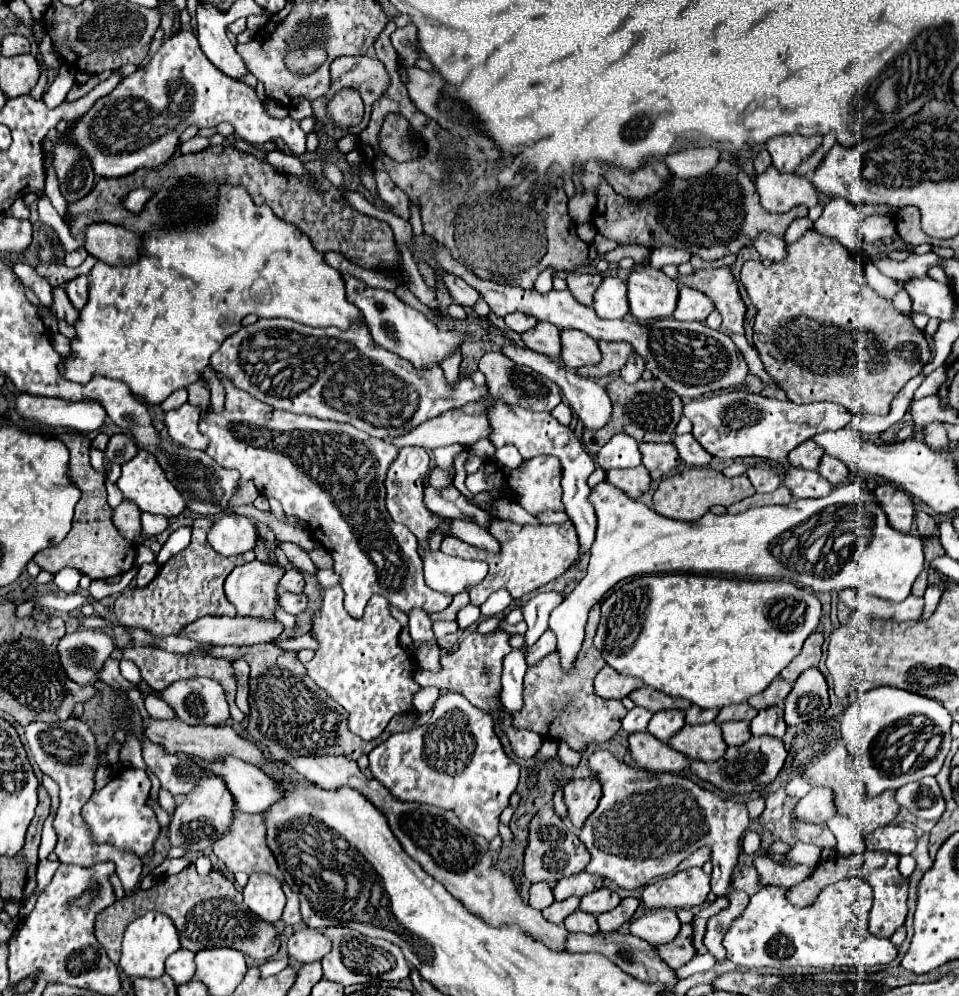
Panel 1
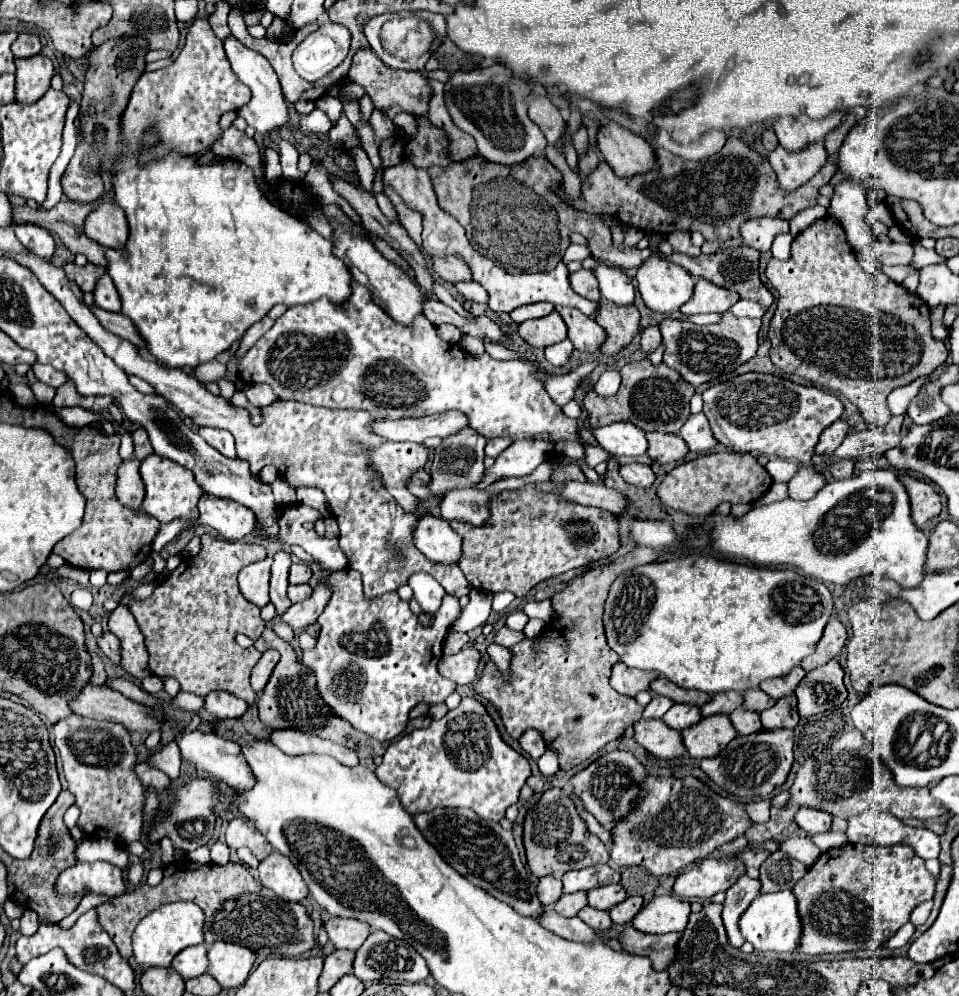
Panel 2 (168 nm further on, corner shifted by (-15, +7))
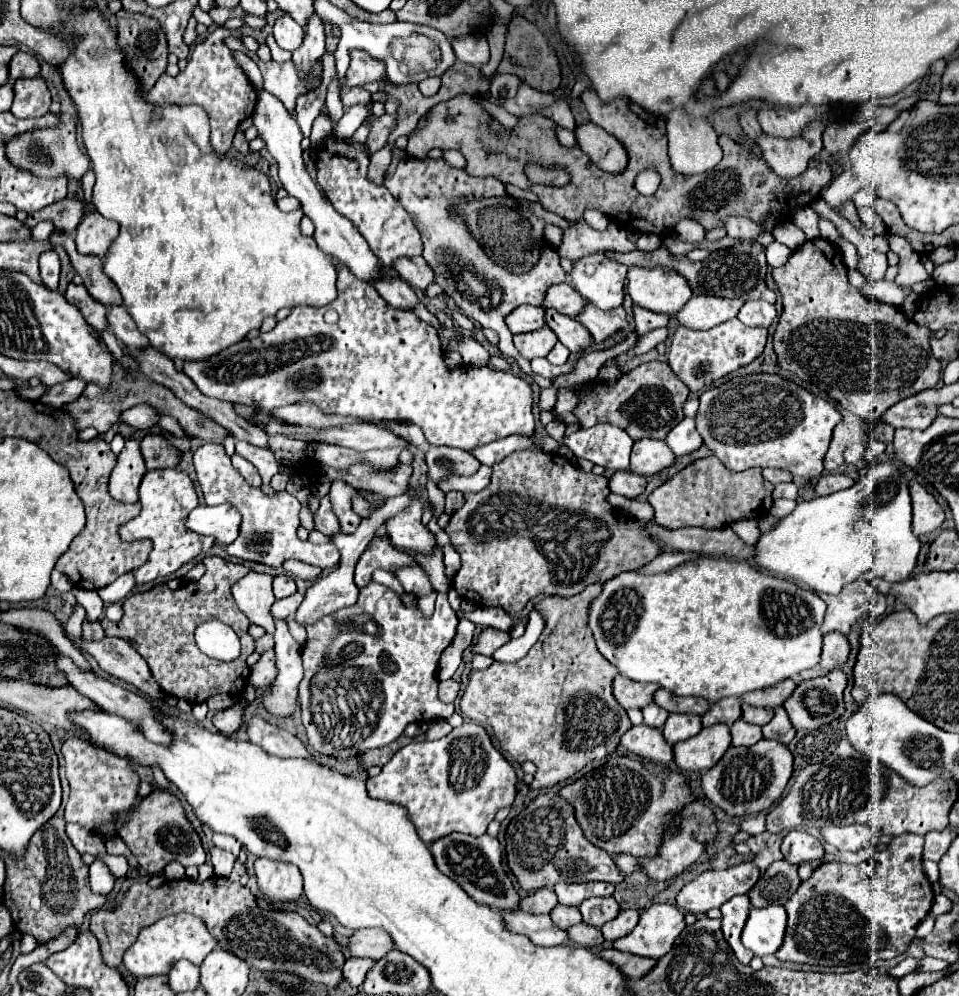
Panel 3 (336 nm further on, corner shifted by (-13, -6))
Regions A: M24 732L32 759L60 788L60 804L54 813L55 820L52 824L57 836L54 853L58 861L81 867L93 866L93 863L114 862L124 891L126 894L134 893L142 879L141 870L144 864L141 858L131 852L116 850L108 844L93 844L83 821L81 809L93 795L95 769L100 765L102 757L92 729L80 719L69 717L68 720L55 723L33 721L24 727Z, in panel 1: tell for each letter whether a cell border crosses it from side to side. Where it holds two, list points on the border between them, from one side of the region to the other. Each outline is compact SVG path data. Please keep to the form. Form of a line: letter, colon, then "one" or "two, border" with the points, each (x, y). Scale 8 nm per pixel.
A: one

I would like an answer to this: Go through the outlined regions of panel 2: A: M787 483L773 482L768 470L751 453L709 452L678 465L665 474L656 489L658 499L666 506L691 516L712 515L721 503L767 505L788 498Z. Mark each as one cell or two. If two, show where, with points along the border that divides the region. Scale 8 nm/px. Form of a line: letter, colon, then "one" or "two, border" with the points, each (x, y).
A: two, border (773, 482), (765, 493), (755, 504)

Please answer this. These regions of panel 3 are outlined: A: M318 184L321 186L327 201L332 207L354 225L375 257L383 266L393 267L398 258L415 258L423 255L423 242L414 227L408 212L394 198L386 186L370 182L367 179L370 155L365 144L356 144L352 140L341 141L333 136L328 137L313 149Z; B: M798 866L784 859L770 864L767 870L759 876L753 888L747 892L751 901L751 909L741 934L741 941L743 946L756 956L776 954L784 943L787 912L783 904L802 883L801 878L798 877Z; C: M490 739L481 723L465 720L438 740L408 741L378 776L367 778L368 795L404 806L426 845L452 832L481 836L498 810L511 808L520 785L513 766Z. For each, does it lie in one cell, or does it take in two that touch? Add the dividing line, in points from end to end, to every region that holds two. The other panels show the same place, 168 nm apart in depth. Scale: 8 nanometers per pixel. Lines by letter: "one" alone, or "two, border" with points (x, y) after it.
A: one
B: two, border (782, 905), (774, 902), (763, 907), (751, 907)
C: one

